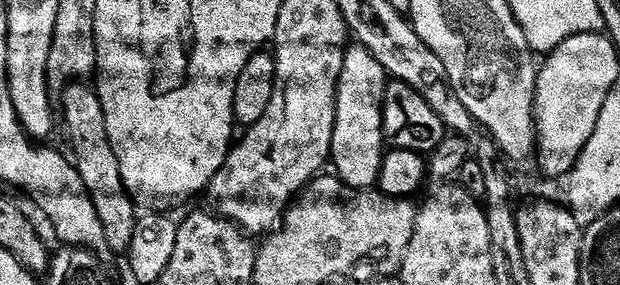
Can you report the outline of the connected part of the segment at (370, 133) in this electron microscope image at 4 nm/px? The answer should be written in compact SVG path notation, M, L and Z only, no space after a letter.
M353 44L344 54L342 75L336 92L334 139L331 162L340 181L352 189L368 191L379 184L384 163L384 97L388 76L365 48Z

